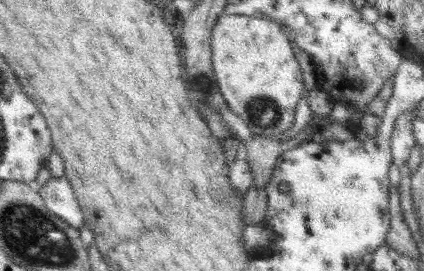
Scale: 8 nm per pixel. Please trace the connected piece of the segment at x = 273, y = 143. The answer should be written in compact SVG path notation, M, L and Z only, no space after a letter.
M303 131L284 142L252 134L244 145L247 150L246 161L253 174L253 184L256 187L265 187L274 174L278 157L284 151L300 146L305 139L306 134Z

